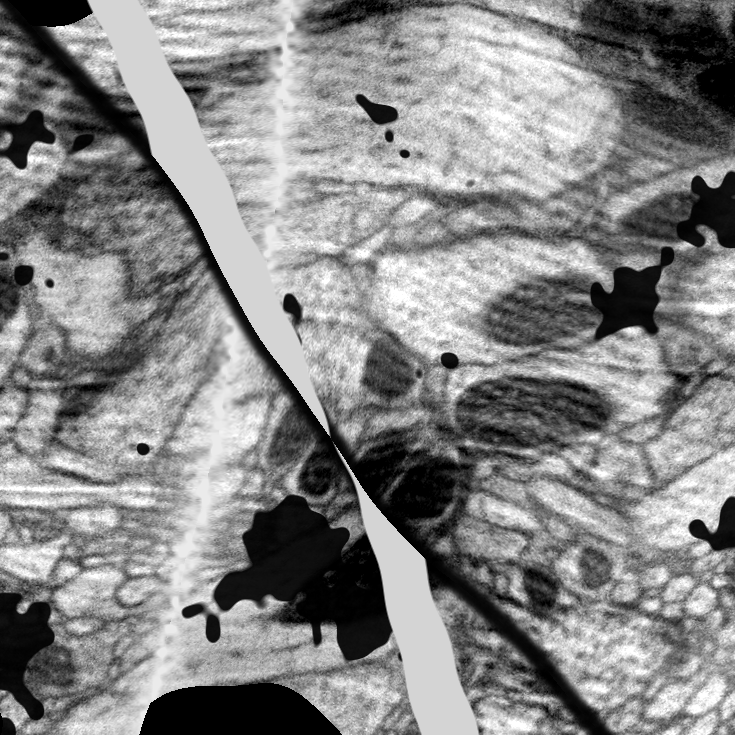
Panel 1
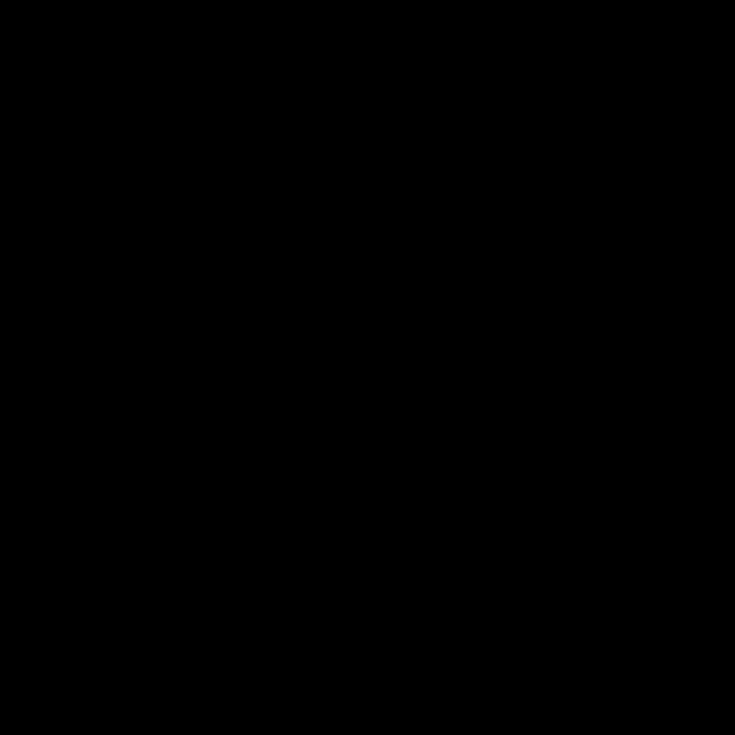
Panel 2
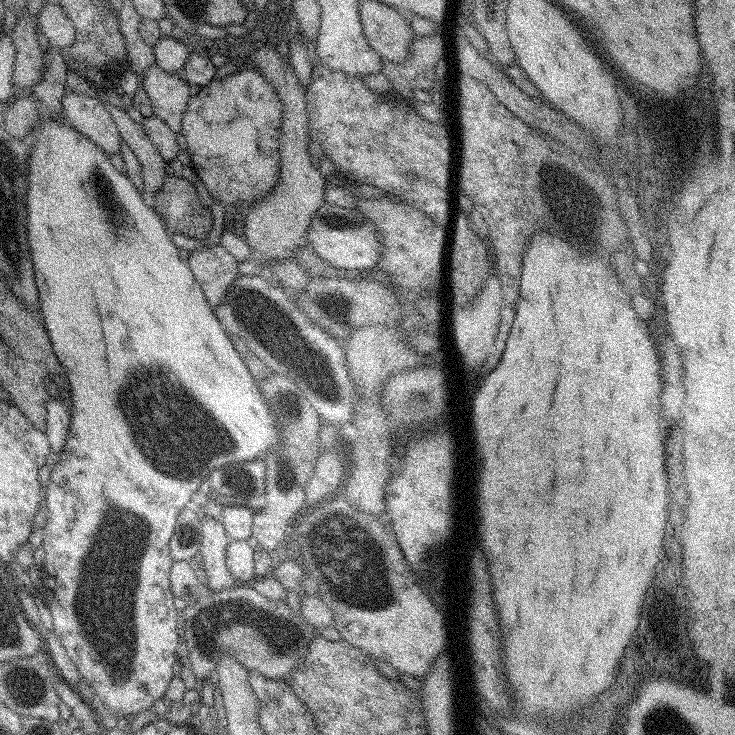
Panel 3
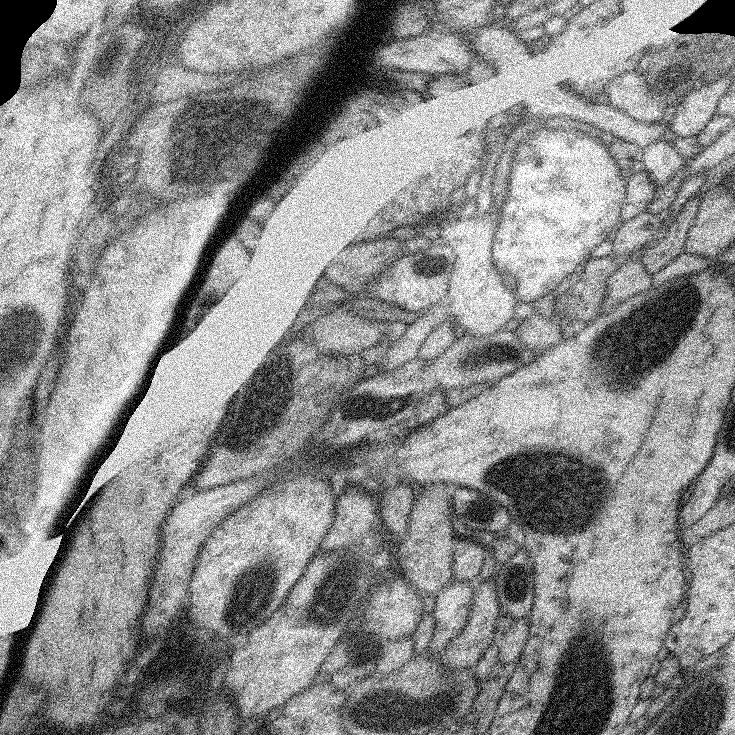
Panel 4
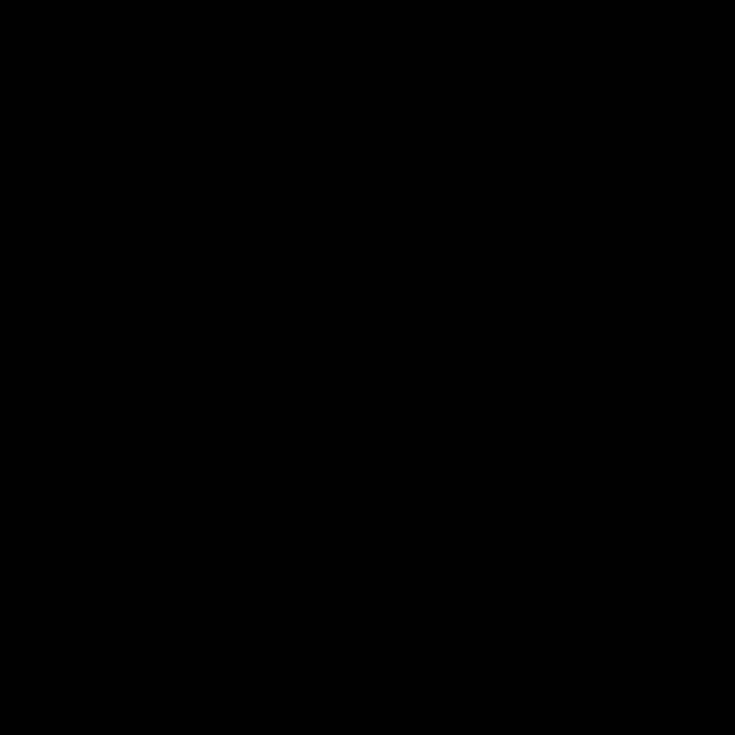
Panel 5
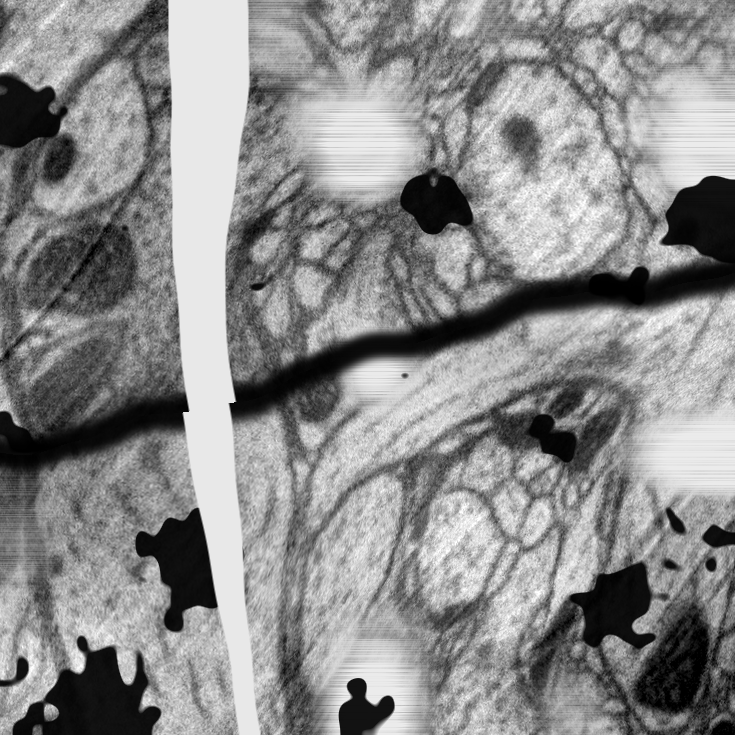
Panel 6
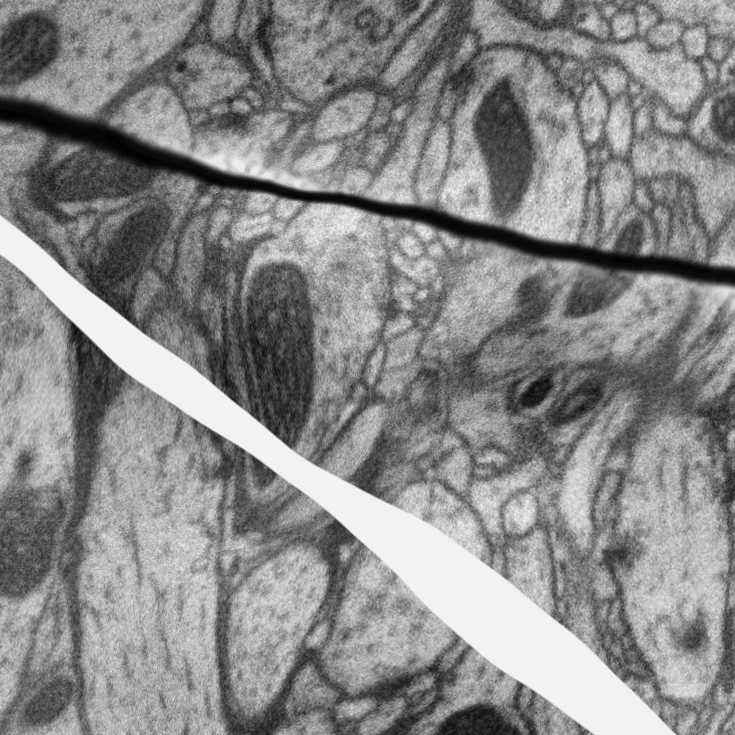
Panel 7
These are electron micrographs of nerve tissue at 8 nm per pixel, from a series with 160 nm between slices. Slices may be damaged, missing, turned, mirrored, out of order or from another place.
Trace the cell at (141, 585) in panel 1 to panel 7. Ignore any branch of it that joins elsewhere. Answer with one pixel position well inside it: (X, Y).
(617, 185)

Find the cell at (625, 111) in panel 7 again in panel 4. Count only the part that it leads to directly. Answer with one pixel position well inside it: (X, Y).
(660, 159)

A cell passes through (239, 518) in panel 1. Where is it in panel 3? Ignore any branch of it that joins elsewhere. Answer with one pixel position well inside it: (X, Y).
(177, 203)

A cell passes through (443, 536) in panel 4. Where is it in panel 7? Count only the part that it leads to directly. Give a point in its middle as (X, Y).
(486, 495)

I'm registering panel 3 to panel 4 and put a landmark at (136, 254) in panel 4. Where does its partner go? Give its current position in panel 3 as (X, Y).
(611, 345)

